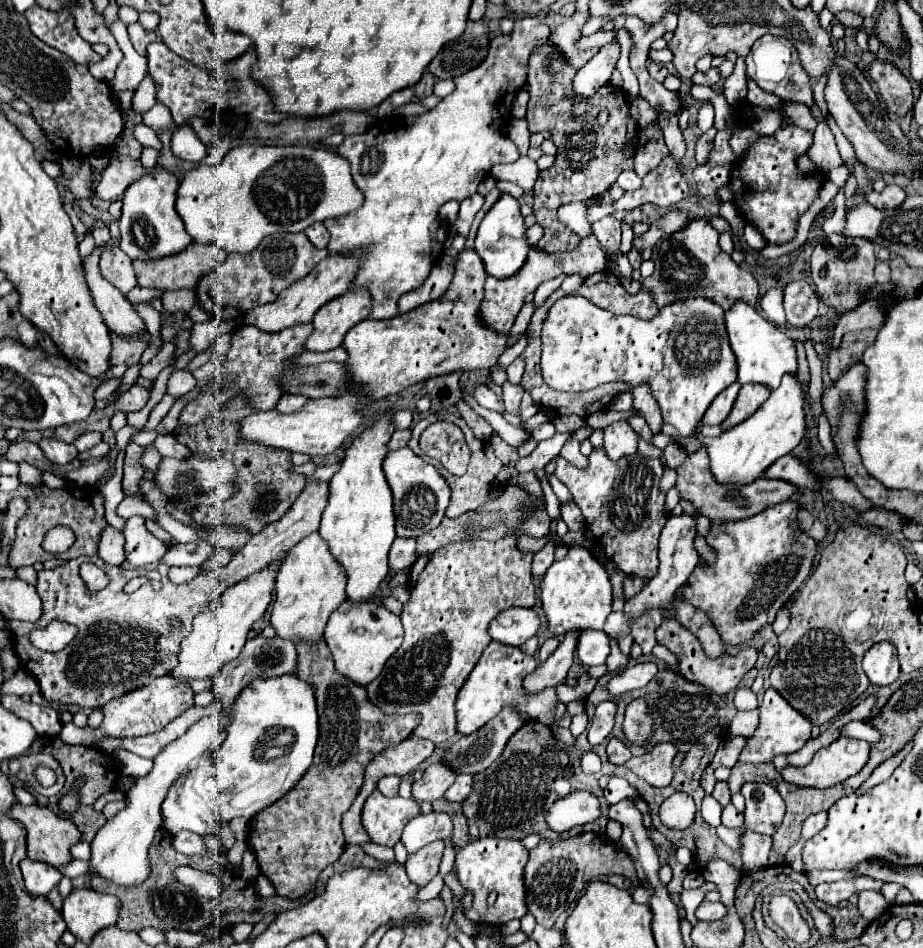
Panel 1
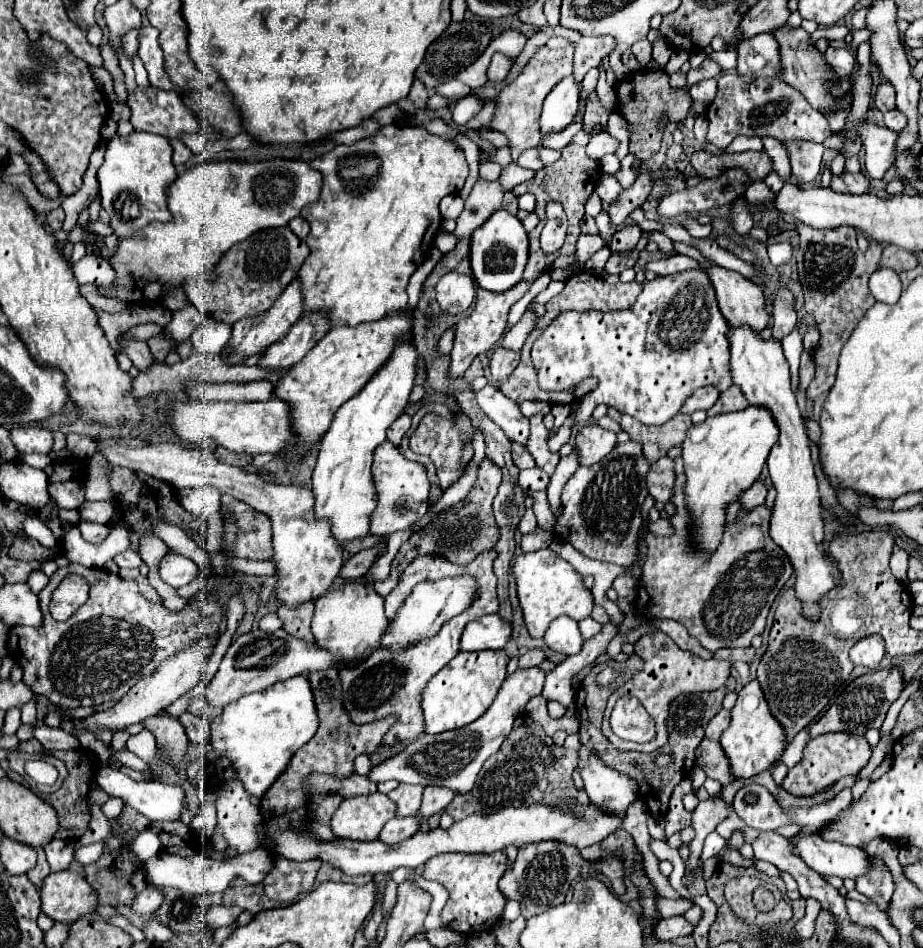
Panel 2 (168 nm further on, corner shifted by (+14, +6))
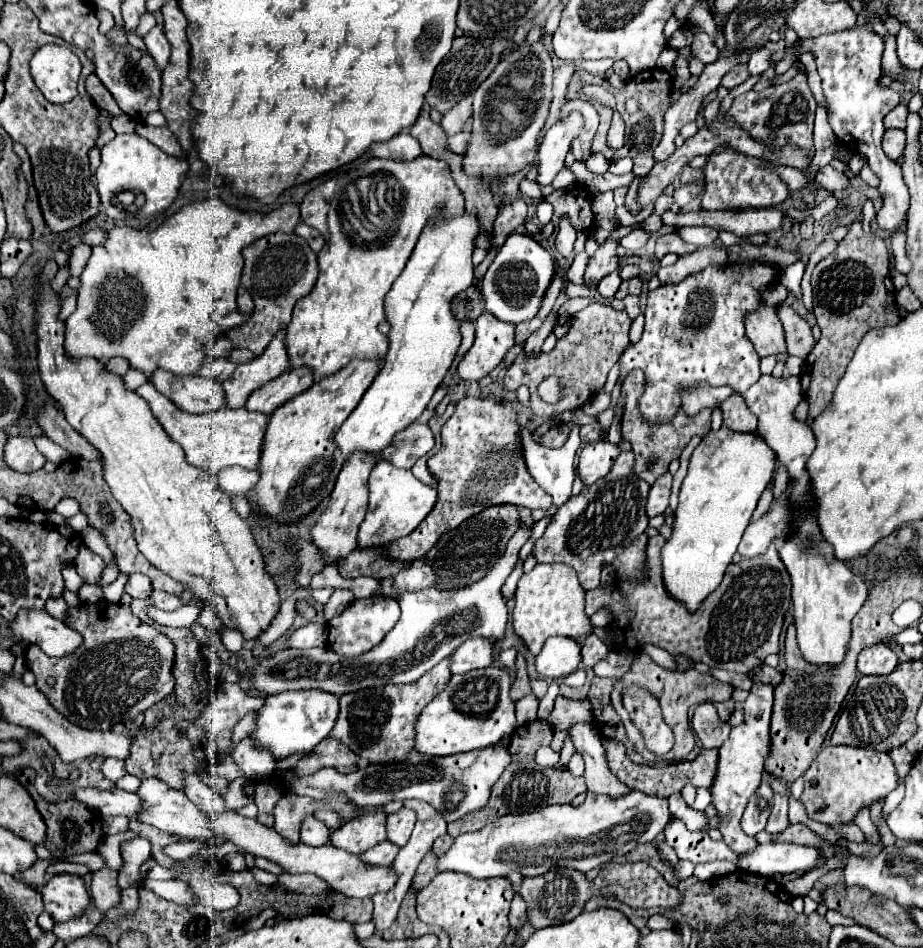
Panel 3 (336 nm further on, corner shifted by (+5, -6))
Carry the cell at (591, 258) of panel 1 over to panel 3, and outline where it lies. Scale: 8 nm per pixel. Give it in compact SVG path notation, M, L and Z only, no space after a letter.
M484 312L476 320L476 340L458 364L458 376L464 380L482 380L488 376L514 346L514 326L500 322Z

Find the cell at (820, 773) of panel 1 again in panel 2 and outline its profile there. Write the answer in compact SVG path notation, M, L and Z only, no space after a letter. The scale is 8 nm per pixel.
M849 732L821 734L809 740L803 752L803 760L787 772L781 786L795 796L811 796L821 792L825 786L835 784L839 778L847 774L857 774L867 764L869 758L871 758L871 746L863 736L853 736Z

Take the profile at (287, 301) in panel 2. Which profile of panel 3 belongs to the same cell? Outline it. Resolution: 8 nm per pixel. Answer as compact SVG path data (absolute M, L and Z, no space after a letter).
M284 330L274 336L268 348L252 362L238 364L236 372L222 384L226 396L226 408L242 408L250 392L258 390L262 384L278 378L290 366L284 346Z

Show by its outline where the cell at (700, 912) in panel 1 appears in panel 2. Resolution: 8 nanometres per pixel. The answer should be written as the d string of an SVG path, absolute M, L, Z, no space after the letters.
M659 898L657 910L659 910L659 916L661 916L661 918L671 918L671 916L685 914L691 906L693 906L693 902L691 902L691 900L687 900L687 898L677 898L677 900Z

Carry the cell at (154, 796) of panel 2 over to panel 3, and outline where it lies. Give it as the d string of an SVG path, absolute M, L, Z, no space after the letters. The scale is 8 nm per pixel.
M78 788L72 792L72 798L80 804L86 804L86 808L98 810L102 816L136 816L140 810L140 798L136 794L112 788L112 790L100 790L100 788Z

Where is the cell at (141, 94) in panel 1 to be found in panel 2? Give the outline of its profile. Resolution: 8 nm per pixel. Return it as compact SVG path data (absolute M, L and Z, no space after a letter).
M131 30L129 34L123 36L123 50L125 50L125 54L127 54L129 60L133 60L137 56L137 50L139 50L137 34L139 34L139 30Z

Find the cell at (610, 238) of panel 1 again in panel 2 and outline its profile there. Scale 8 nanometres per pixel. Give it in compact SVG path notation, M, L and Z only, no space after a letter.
M603 174L603 178L599 180L595 192L599 194L601 202L603 202L603 212L609 210L609 204L613 204L613 200L617 200L617 194L621 194L621 184L613 178L613 176L607 176Z

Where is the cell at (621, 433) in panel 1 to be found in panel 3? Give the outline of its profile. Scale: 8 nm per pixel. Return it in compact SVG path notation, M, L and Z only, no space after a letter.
M608 440L586 444L578 458L578 478L584 486L592 486L596 480L604 478L610 468L614 466L614 460L618 458L620 448Z

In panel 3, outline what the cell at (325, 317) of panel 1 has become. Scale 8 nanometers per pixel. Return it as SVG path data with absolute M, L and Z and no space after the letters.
M298 368L298 370L284 372L276 380L272 380L272 382L264 384L260 390L256 390L248 398L246 410L250 410L250 412L262 412L266 416L272 416L274 408L286 404L288 400L292 400L294 396L302 394L310 386L312 386L312 374L310 374L310 370Z

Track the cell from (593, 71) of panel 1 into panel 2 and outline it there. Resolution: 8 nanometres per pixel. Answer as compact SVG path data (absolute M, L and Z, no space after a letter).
M571 74L565 80L559 80L553 92L549 92L549 96L545 98L541 112L541 132L551 134L565 128L577 114L579 106L577 102L579 102L579 82Z

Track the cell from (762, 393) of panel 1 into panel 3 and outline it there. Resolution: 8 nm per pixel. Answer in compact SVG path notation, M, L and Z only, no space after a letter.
M732 394L722 402L724 412L724 426L734 432L756 432L756 416L746 406L744 398Z

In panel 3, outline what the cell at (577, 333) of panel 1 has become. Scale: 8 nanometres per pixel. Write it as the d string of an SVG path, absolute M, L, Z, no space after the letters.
M746 260L742 264L722 264L722 266L708 266L704 268L702 272L698 274L690 274L686 276L686 280L678 282L678 284L664 284L652 292L648 292L648 304L646 304L646 324L644 324L644 334L640 338L638 344L630 344L626 348L626 352L620 356L620 378L626 378L630 374L630 370L634 368L640 368L644 374L646 374L646 388L644 388L644 394L640 398L640 412L646 420L650 422L658 422L658 420L670 420L678 406L680 406L680 388L690 388L690 386L698 386L700 382L708 382L710 386L730 386L736 394L744 394L762 374L760 374L760 358L758 354L754 352L754 346L752 342L746 338L746 330L744 330L744 318L746 314L750 312L756 312L762 304L762 292L768 290L772 284L776 284L780 278L780 270L768 262L758 262L758 260Z

